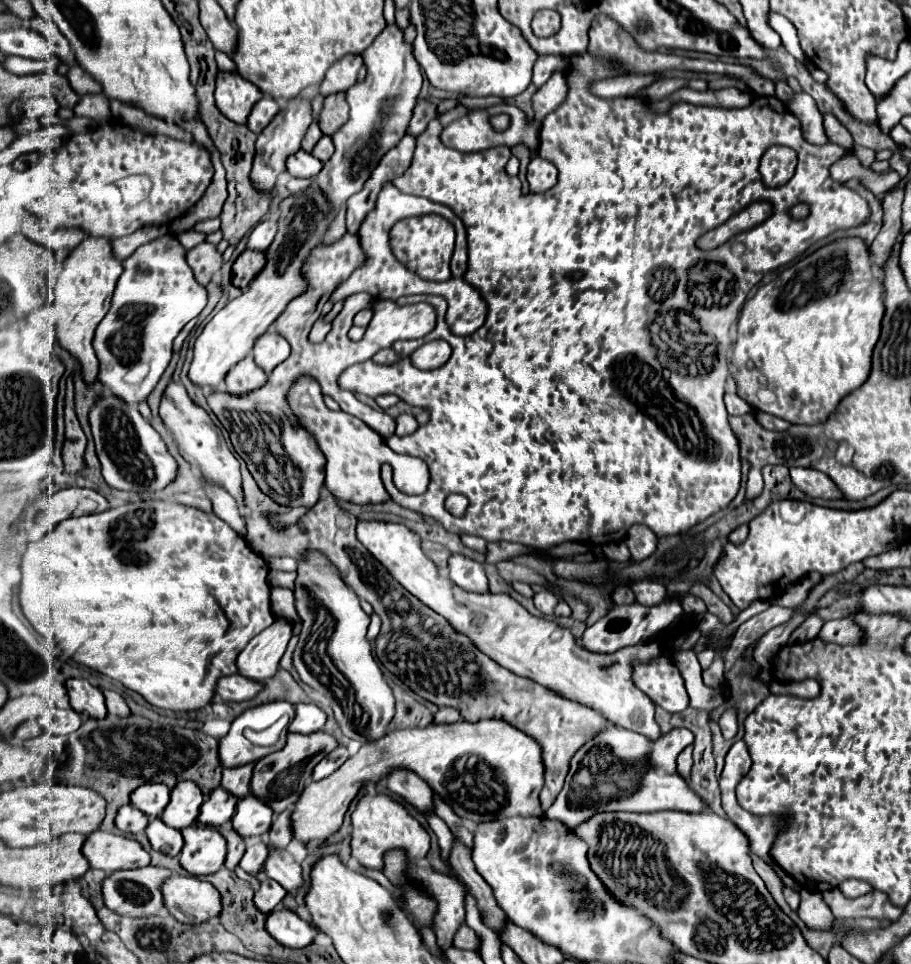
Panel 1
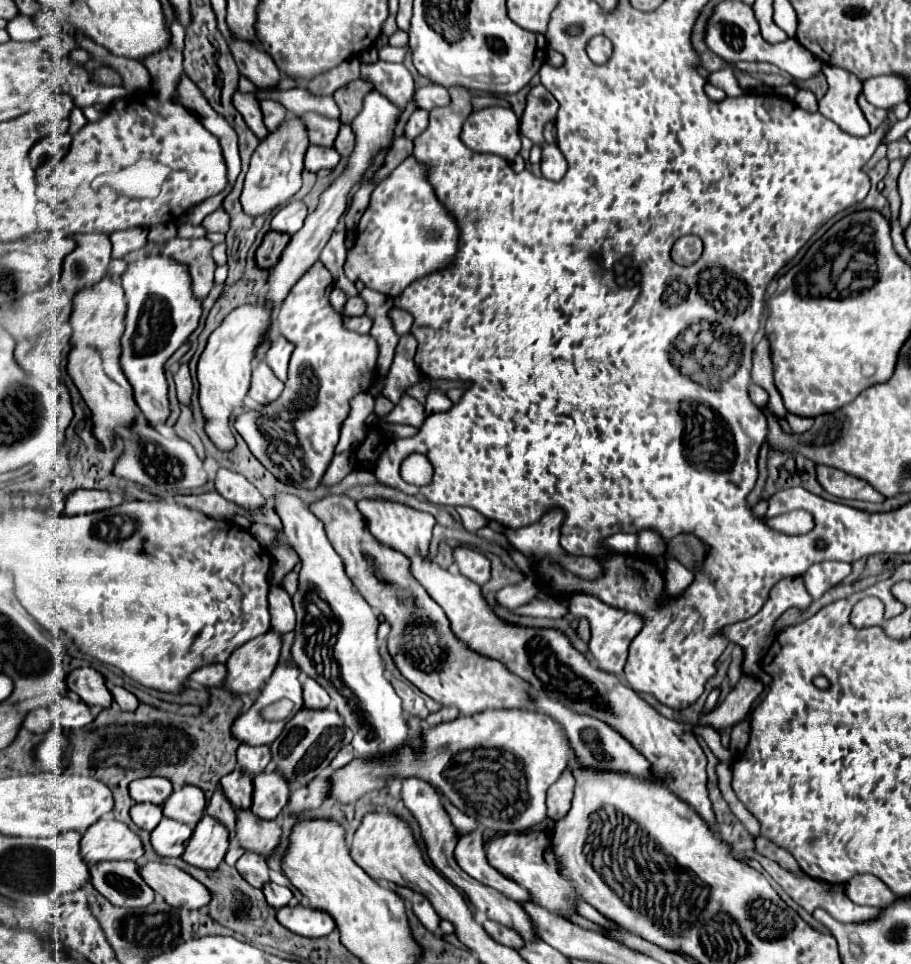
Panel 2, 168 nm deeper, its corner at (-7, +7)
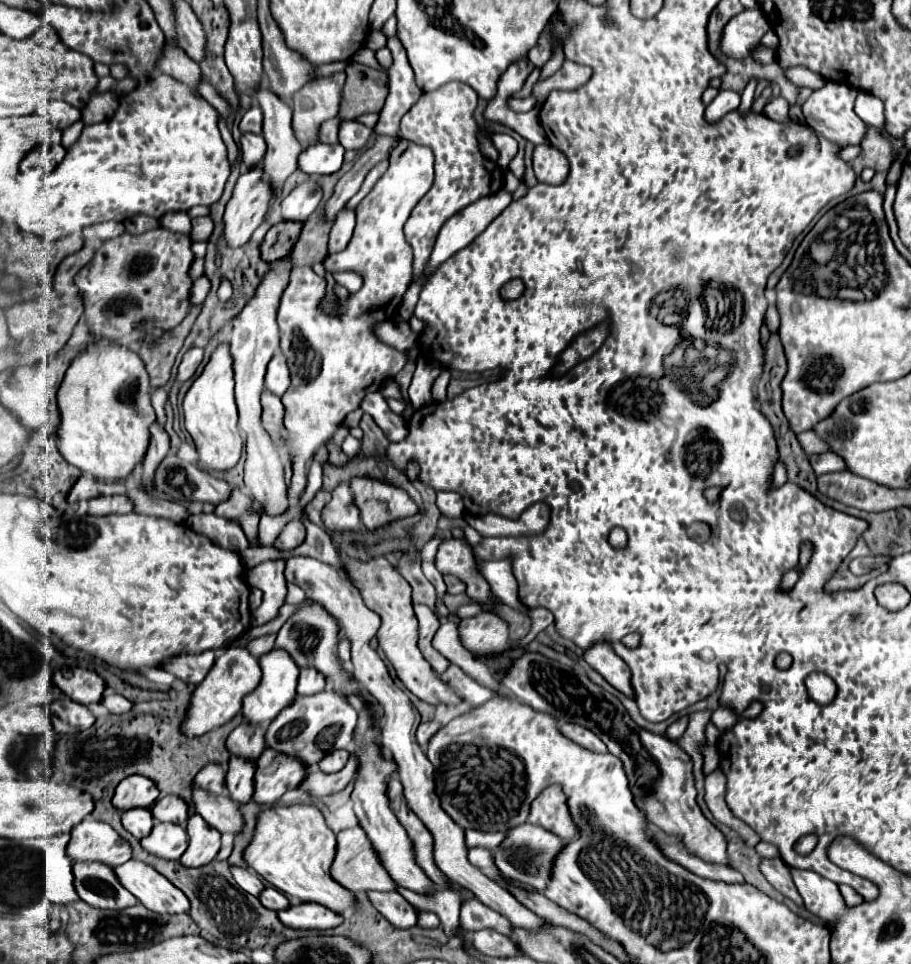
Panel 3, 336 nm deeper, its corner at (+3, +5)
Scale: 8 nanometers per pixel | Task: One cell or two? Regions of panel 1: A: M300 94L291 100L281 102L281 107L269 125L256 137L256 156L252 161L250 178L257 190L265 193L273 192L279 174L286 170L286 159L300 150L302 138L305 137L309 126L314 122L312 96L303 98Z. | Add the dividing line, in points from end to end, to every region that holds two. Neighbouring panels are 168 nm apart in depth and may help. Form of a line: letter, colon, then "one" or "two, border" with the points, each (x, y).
A: one

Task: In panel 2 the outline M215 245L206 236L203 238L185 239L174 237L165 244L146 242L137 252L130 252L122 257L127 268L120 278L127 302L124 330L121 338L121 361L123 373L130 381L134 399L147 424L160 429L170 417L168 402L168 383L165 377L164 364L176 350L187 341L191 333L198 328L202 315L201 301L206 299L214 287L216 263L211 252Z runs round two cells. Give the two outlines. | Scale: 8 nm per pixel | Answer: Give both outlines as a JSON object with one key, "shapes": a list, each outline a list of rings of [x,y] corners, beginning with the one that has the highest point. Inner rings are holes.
{"shapes":[[[[206,236],[203,238],[185,239],[174,237],[165,244],[146,242],[137,252],[130,252],[122,257],[124,267],[129,268],[133,262],[138,262],[147,256],[159,252],[164,258],[183,263],[189,269],[192,293],[203,301],[214,287],[216,263],[211,252],[215,245]]],[[[157,251],[130,264],[122,274],[120,282],[127,302],[120,342],[120,364],[127,381],[130,381],[134,399],[144,420],[153,428],[160,429],[168,421],[171,412],[164,364],[198,328],[202,315],[201,302],[192,293],[188,267],[164,258]]]]}

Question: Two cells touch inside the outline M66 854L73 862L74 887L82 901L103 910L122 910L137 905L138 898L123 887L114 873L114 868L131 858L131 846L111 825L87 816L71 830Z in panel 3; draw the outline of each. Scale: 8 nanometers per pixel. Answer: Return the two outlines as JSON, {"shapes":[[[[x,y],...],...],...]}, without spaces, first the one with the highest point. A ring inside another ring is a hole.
{"shapes":[[[[87,816],[71,830],[66,854],[72,862],[100,862],[116,868],[131,858],[131,846],[111,825]]],[[[73,862],[76,894],[91,907],[122,910],[137,905],[138,898],[125,889],[114,868],[100,862]]]]}

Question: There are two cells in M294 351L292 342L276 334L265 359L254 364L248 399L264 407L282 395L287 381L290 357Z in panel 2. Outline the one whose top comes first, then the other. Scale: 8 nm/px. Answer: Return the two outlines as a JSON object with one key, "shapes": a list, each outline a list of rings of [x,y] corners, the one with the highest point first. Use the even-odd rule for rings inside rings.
{"shapes":[[[[276,334],[273,342],[271,342],[270,349],[267,349],[263,360],[270,367],[271,373],[278,377],[279,381],[287,381],[290,357],[293,351],[294,345],[292,342],[279,334]]],[[[264,360],[254,364],[251,373],[251,386],[248,399],[256,401],[264,407],[276,401],[282,395],[285,382],[279,381]]]]}

